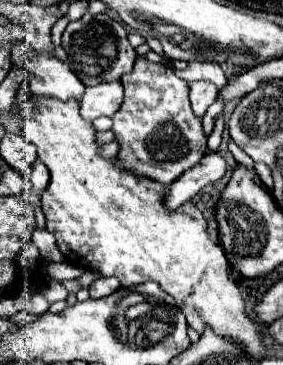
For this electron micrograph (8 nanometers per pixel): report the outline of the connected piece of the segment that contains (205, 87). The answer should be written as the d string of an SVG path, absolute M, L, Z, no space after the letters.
M194 81L190 83L190 101L192 101L192 109L196 113L196 117L204 117L208 105L212 105L212 101L216 101L216 85L214 83L206 83L206 81Z

